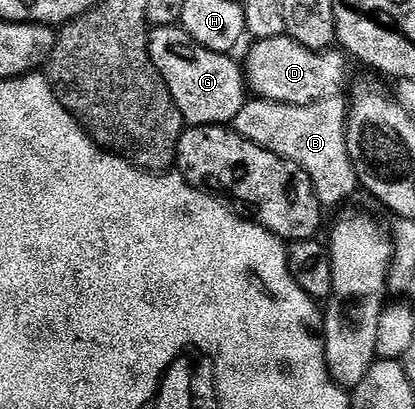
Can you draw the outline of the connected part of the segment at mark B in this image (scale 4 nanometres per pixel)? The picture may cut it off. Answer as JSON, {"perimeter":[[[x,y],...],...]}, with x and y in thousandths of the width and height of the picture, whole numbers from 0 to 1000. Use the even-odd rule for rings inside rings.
{"perimeter":[[[812,237],[749,254],[749,269],[730,262],[711,269],[704,254],[610,240],[581,259],[581,279],[571,279],[561,311],[571,328],[600,337],[600,347],[733,411],[759,450],[771,501],[817,499],[867,457],[855,401],[836,372],[836,328],[822,325]]]}

